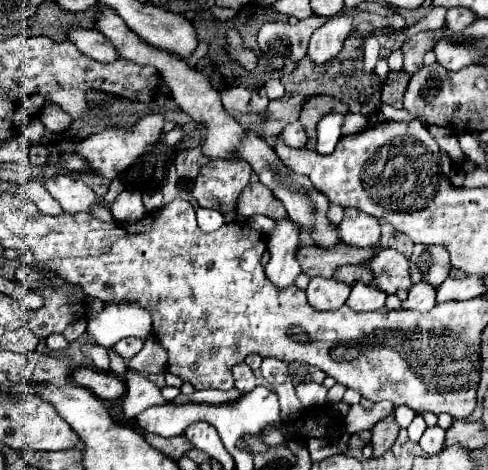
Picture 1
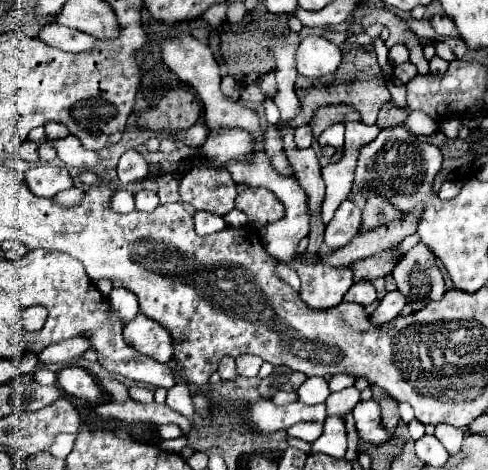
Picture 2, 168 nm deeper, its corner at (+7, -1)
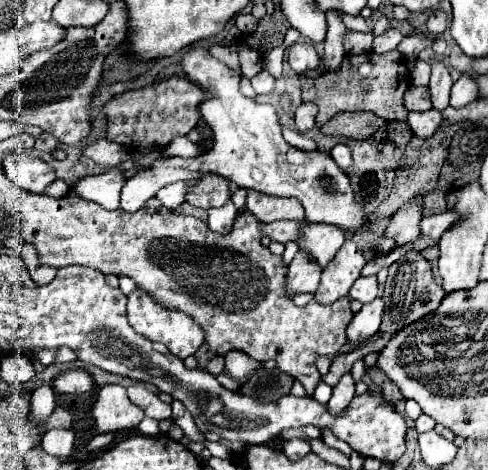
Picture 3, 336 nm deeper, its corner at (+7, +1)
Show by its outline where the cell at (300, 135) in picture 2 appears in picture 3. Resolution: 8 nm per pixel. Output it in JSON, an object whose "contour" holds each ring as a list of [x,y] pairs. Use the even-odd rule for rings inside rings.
{"contour":[[[303,102],[297,112],[295,112],[295,124],[297,124],[297,130],[299,132],[307,132],[315,126],[315,116],[317,116],[317,104],[309,104],[309,102]]]}

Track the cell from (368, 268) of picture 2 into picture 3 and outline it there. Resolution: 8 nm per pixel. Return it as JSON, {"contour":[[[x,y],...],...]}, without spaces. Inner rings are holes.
{"contour":[[[417,196],[413,200],[409,200],[407,204],[403,204],[393,214],[385,232],[389,232],[389,236],[393,236],[399,246],[403,246],[405,242],[419,236],[421,218],[423,218],[423,200],[421,200],[421,196]]]}

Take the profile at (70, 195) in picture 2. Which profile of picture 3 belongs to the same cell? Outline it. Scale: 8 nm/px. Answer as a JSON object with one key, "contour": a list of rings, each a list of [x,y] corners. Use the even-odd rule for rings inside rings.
{"contour":[[[53,180],[45,190],[43,190],[43,194],[49,194],[49,196],[55,196],[55,198],[59,198],[59,196],[65,196],[65,194],[69,194],[69,186],[67,186],[67,182],[63,182],[63,180]]]}

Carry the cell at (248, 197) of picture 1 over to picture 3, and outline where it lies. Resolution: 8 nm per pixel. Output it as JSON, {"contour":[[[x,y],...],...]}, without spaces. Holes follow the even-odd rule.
{"contour":[[[249,190],[247,208],[261,220],[261,222],[275,222],[275,220],[305,220],[305,212],[295,198],[279,198],[267,196],[257,190]]]}

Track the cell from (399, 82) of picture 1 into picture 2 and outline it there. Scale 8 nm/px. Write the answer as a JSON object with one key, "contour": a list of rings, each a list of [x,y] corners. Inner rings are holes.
{"contour":[[[385,102],[385,104],[381,106],[381,110],[379,110],[377,124],[379,124],[381,128],[385,128],[385,126],[401,126],[403,120],[407,118],[407,114],[409,114],[407,108],[397,106],[395,102]]]}

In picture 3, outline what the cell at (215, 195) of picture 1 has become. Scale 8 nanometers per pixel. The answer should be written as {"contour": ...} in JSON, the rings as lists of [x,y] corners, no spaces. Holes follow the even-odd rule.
{"contour":[[[215,174],[205,176],[187,194],[187,202],[197,208],[217,208],[217,206],[223,206],[229,198],[231,198],[229,182]]]}

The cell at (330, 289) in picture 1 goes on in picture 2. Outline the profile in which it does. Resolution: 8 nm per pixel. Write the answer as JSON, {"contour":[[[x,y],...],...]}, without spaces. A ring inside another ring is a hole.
{"contour":[[[293,262],[293,270],[297,270],[301,278],[301,300],[309,308],[325,310],[341,304],[343,294],[351,288],[353,284],[353,274],[349,268],[333,268],[325,264],[301,264]]]}

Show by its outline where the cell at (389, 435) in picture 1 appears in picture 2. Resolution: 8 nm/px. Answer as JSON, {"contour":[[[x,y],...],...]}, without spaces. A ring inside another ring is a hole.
{"contour":[[[371,386],[373,390],[373,400],[379,404],[381,408],[381,420],[383,420],[383,428],[393,434],[399,422],[399,412],[397,412],[397,404],[393,402],[393,398],[389,398],[389,394],[377,390],[377,386]]]}

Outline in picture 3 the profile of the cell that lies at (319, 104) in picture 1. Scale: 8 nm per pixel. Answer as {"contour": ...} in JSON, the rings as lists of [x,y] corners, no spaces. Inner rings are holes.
{"contour":[[[343,112],[341,116],[335,116],[327,124],[323,124],[321,130],[325,134],[331,134],[331,136],[367,140],[381,126],[387,126],[387,120],[383,120],[383,118],[375,116],[375,114],[369,114],[369,112],[349,112],[347,114],[347,112]]]}

